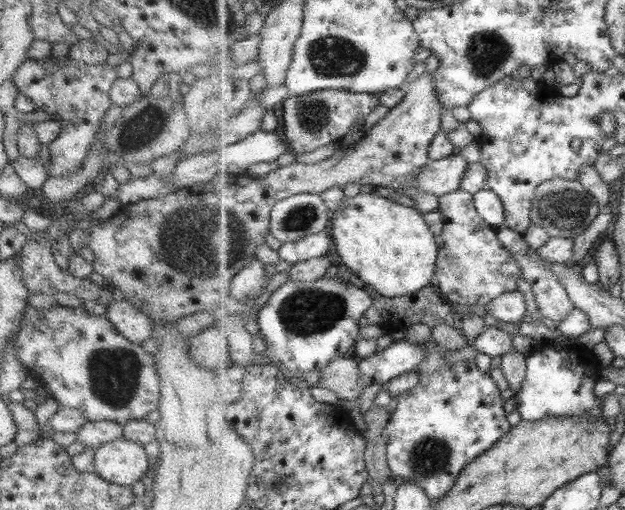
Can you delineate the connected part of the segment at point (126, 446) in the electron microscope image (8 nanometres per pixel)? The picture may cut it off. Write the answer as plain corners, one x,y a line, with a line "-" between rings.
119,437
94,449
93,467
101,479
130,487
147,471
147,459
141,444

